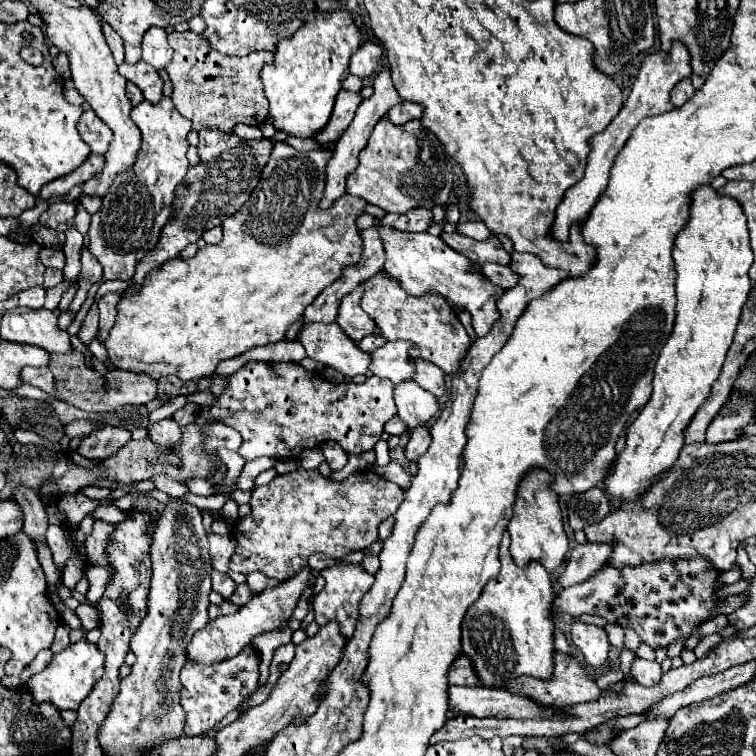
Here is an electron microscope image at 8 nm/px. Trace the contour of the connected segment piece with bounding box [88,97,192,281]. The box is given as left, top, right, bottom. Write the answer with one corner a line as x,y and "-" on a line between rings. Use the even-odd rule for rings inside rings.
162,97
162,101
156,105
142,101
132,109
130,115
142,131
138,157
126,171
114,177
110,189
102,197
100,211
92,215
88,231
88,249
104,269
102,279
132,279
136,263
156,247
162,227
172,217
176,187
182,183
190,165
186,159
186,135
192,129
192,123
182,119
170,97

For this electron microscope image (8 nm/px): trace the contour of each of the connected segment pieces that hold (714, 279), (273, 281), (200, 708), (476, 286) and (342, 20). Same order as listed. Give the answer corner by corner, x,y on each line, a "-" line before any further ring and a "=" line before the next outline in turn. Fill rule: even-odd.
698,187
692,195
690,223
680,231
672,257
678,273
676,321
654,367
652,397
630,423
626,447
616,457
616,467
606,479
612,499
634,501
636,495
650,487
656,475
674,465
684,447
686,423
690,423
694,411
710,393
710,383
718,379
750,293
748,269
752,265
752,251
742,207
734,199
716,195
712,187
=
276,143
250,199
222,221
224,239
218,245
206,245
190,259
176,257
166,261
160,269
146,275
142,289
130,289
122,295
116,305
116,323
108,331
108,337
102,339
108,365
122,371
144,373
152,379
176,375
182,381
196,381
212,375
216,365
224,359
242,355
258,345
282,341
286,329
302,317
304,309
322,289
338,279
342,267
358,261
358,251
362,247
356,217
365,213
367,202
364,199
345,193
328,209
318,207
318,199
324,191
328,155
330,149
310,159
310,151
306,153
286,143
=
246,647
242,655
228,659
226,663
214,663
210,667
198,667
188,663
180,673
180,703
186,711
186,735
208,735
212,727
218,725
230,711
234,711
250,693
258,687
258,663
260,657
254,647
=
374,217
374,227
380,229
380,239
386,253
384,271
392,275
408,295
424,295
426,291
438,291
442,297
452,299
456,305
462,305
466,311
470,311
478,337
490,331
492,323
498,321
496,299
502,289
494,287
492,283
486,283
486,279
478,279
474,271
468,273
466,269
470,269
474,263
470,263
464,255
458,255
458,251
450,249
446,243
442,243
440,237
434,237
430,233
396,231
392,227
382,225
380,217
=
316,9
306,15
304,25
294,33
294,37
282,39
276,45
274,61
264,65
260,71
274,127
296,137
312,137
318,133
330,119
334,99
348,75
350,57
366,41
380,45
378,37
374,37
368,27
358,27
348,11
324,13

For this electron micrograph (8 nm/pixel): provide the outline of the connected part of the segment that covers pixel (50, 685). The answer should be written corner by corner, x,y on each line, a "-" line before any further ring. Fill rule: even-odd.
86,639
68,645
64,651
56,653
52,661
30,679
30,689
34,693
34,701
52,701
60,711
64,709
78,709
80,703
88,697
94,683
104,673
104,655
98,651
98,647

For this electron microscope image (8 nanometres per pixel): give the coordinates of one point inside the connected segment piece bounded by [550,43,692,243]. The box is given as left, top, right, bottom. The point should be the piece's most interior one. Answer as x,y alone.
650,95

